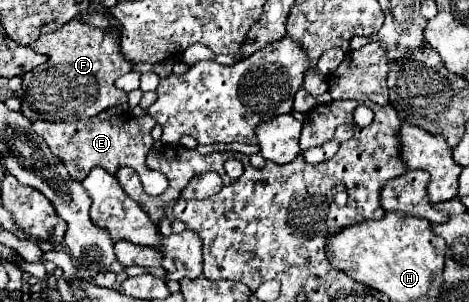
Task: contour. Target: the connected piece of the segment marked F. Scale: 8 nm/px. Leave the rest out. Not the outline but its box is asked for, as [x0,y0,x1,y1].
[17,17,133,121]

